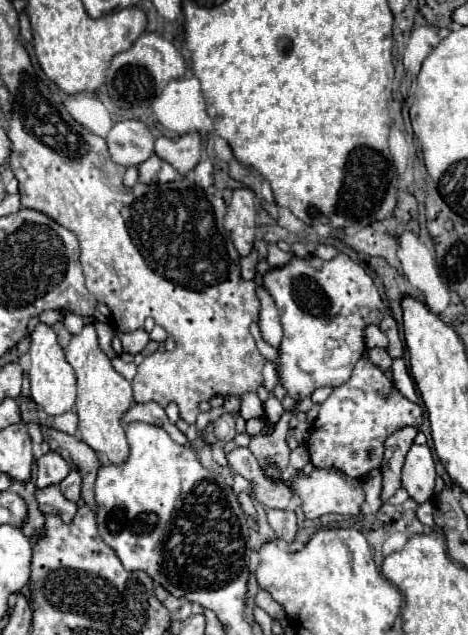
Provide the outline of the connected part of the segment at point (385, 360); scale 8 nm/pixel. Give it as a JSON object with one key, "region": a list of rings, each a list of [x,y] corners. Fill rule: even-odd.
{"region":[[[371,348],[371,350],[367,352],[367,356],[369,356],[369,360],[375,362],[381,370],[391,370],[393,358],[387,354],[385,348]]]}

